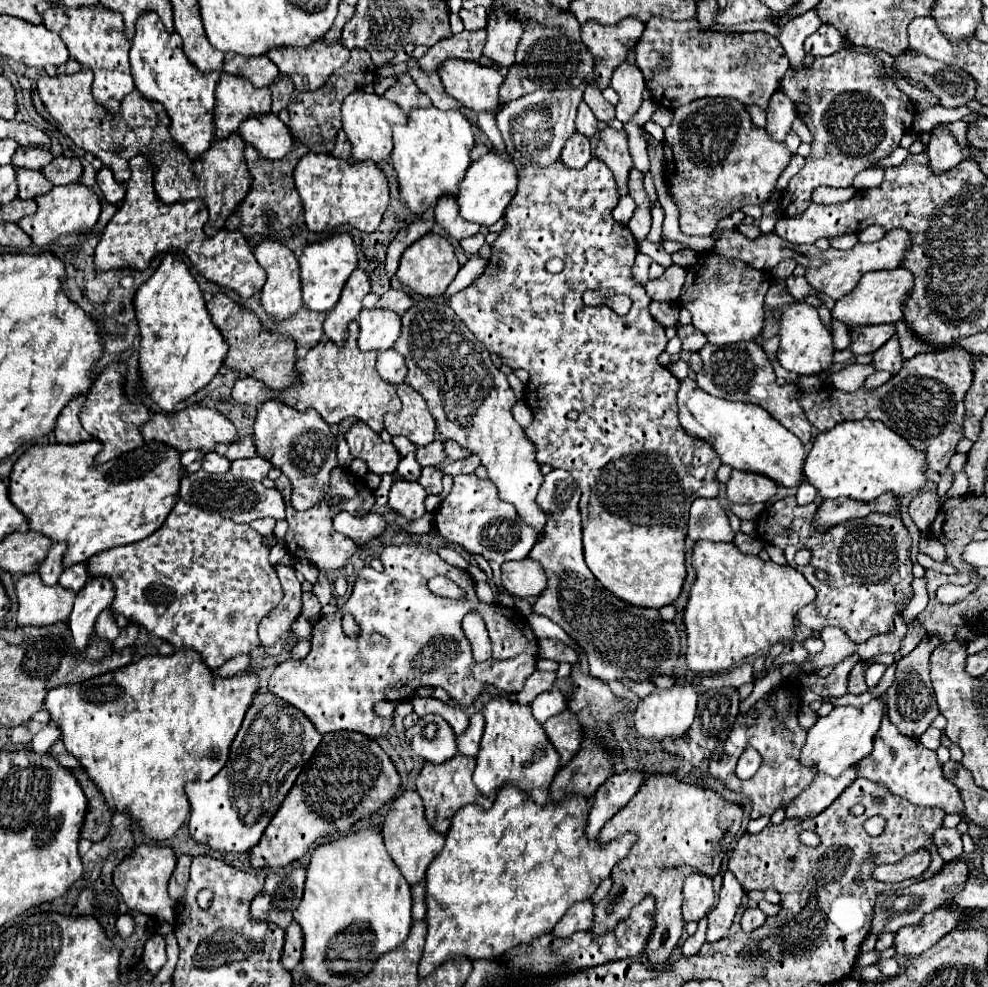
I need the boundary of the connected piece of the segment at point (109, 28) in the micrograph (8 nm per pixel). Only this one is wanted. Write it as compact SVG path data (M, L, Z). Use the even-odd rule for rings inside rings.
M51 7L43 13L43 25L49 31L61 35L63 43L71 53L71 59L79 61L83 67L95 73L93 97L105 111L115 115L117 109L121 107L123 97L135 89L131 69L129 69L131 43L123 35L121 15L103 7L79 7L79 9Z

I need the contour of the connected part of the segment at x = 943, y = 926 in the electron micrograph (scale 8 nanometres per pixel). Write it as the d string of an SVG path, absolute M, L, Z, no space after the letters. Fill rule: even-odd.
M953 905L951 909L945 909L945 911L937 909L925 915L923 921L917 925L903 927L901 931L897 931L895 943L893 943L897 957L921 955L923 951L933 947L943 935L953 931L959 925L961 915L963 915L961 909Z

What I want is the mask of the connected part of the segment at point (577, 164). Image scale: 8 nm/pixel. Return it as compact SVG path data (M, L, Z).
M575 133L569 143L565 143L563 147L563 153L561 153L561 159L563 163L569 167L569 169L581 169L585 167L589 161L591 161L591 151L589 151L589 141Z

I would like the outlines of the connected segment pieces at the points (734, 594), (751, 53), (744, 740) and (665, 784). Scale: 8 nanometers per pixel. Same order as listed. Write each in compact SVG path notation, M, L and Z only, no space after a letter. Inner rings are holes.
M697 541L693 567L697 579L685 607L685 629L687 667L697 675L727 671L747 657L765 655L775 643L793 643L797 611L817 595L797 569L745 555L733 543Z
M649 19L645 23L643 37L635 47L637 67L645 75L645 83L653 93L653 101L659 107L675 109L701 97L729 97L741 101L745 107L759 105L763 111L769 105L771 95L779 89L781 75L789 69L789 59L781 43L763 31L753 33L719 33L719 31L697 31L697 21L671 21L671 19Z
M781 685L775 691L765 693L763 699L759 699L747 713L737 715L735 725L725 741L725 755L719 761L709 763L709 773L715 779L719 779L727 789L751 801L750 817L751 815L771 816L779 807L785 809L813 781L813 771L799 765L799 751L805 743L807 731L801 729L797 723L797 709L799 709L797 687ZM747 747L759 751L761 767L751 779L741 781L735 775L735 767L737 759Z
M655 775L645 779L635 797L605 823L597 837L601 845L625 833L637 835L637 841L629 849L629 855L613 867L613 889L595 907L593 927L589 931L593 931L595 935L613 931L617 923L625 921L631 915L631 907L641 903L641 899L645 897L653 897L655 925L645 943L643 955L653 965L667 963L685 927L685 921L681 917L681 891L685 877L693 871L715 877L721 871L721 861L741 827L741 819L743 809L735 803L723 801L711 789L681 783L671 775Z

